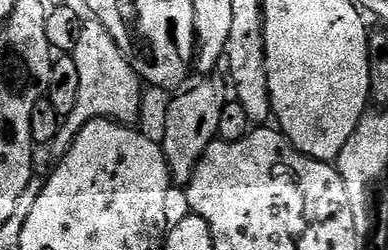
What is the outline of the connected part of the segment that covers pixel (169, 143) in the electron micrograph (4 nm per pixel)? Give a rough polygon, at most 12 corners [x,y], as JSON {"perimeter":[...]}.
{"perimeter":[[220,80],[167,101],[162,143],[173,181],[187,185],[218,136]]}

